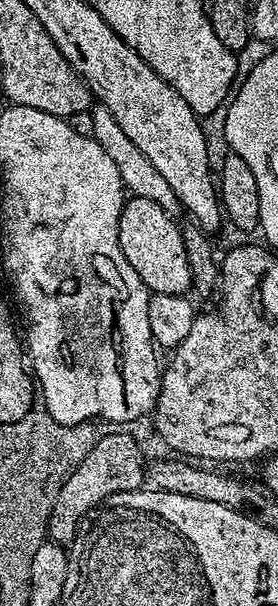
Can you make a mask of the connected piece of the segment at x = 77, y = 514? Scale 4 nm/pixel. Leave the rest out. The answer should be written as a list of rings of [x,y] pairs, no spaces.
[[[125,436],[121,442],[102,441],[102,446],[98,446],[98,450],[92,454],[92,462],[82,464],[80,472],[58,490],[49,518],[49,541],[56,545],[71,545],[77,539],[78,524],[81,525],[84,517],[93,513],[105,499],[118,492],[141,489],[146,480],[145,462],[137,444],[130,436]]]

